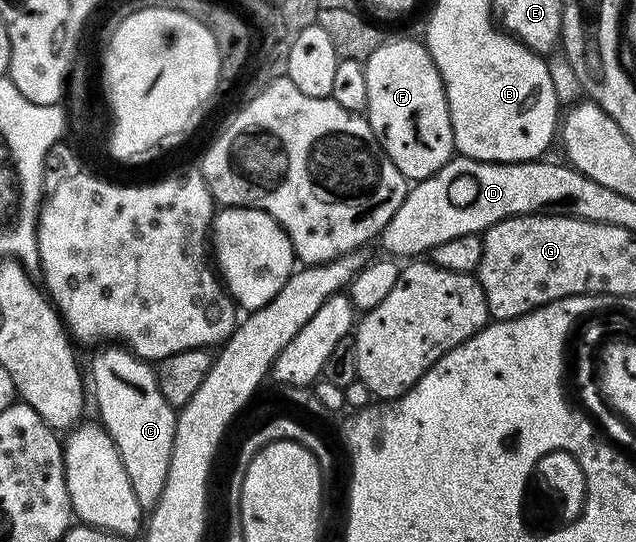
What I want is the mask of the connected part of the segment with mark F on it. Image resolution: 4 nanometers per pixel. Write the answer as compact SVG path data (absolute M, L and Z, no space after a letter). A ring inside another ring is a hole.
M391 39L363 63L369 97L365 118L381 149L409 181L427 179L456 154L443 82L426 46L415 39Z

